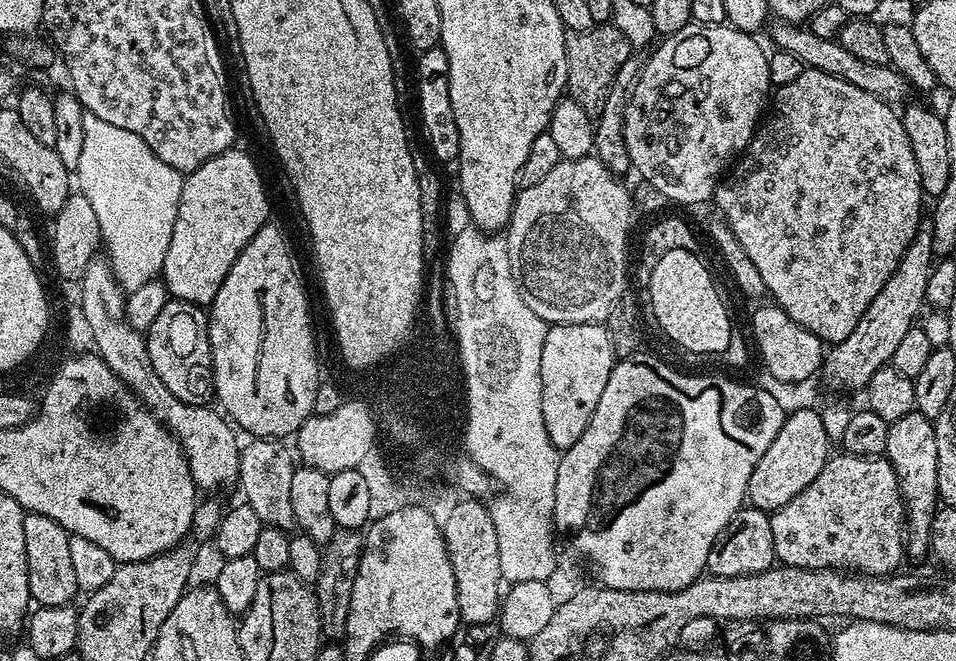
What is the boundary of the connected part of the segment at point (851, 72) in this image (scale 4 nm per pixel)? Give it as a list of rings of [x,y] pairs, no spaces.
[[[783,22],[774,24],[771,25],[771,28],[773,27],[772,40],[776,43],[775,47],[786,54],[796,55],[798,62],[802,62],[805,68],[834,74],[834,78],[842,78],[850,82],[850,86],[858,86],[858,90],[866,90],[874,94],[874,98],[887,100],[893,106],[899,105],[899,100],[909,99],[907,96],[908,92],[910,93],[910,85],[907,78],[888,64],[862,62],[862,58],[854,58],[854,54],[850,54],[850,50],[846,50],[846,46],[842,46],[839,39],[818,38],[818,34],[814,34],[806,26]]]

